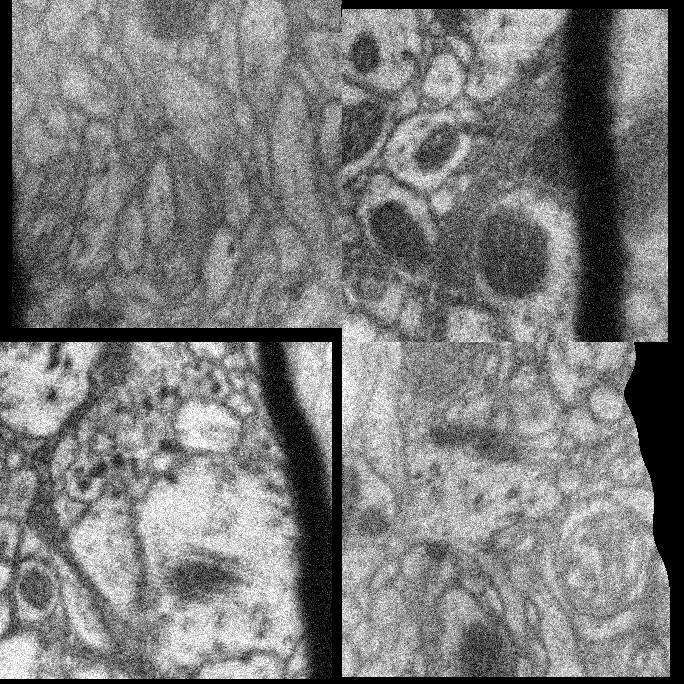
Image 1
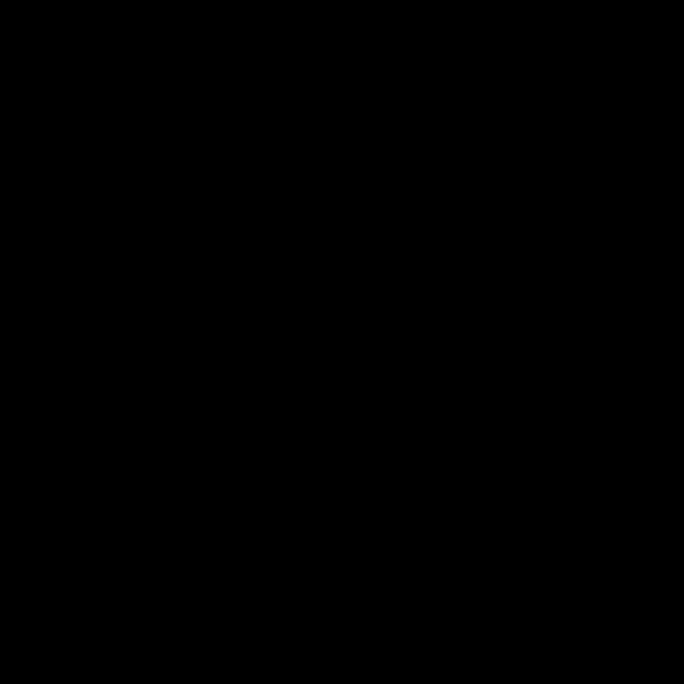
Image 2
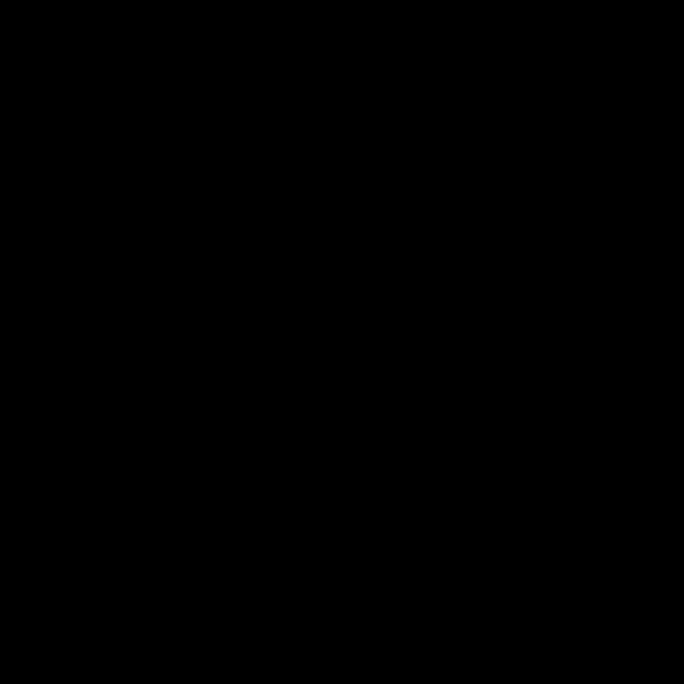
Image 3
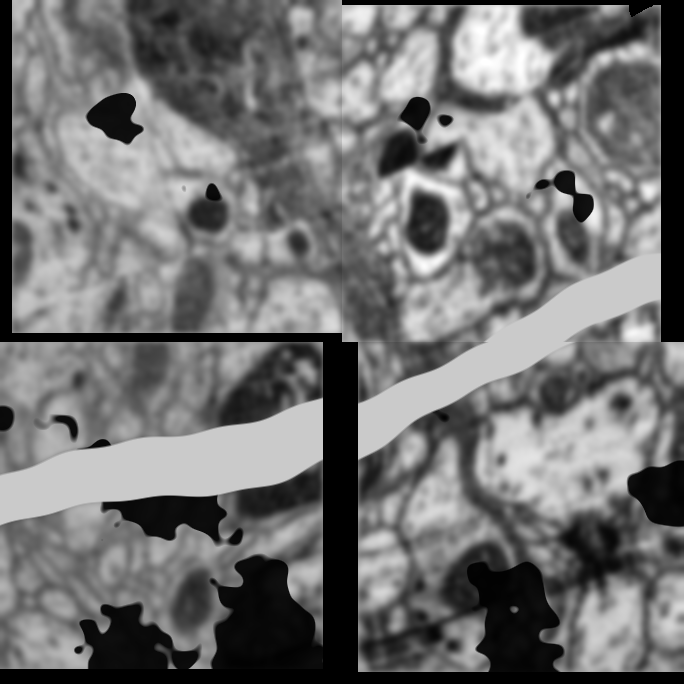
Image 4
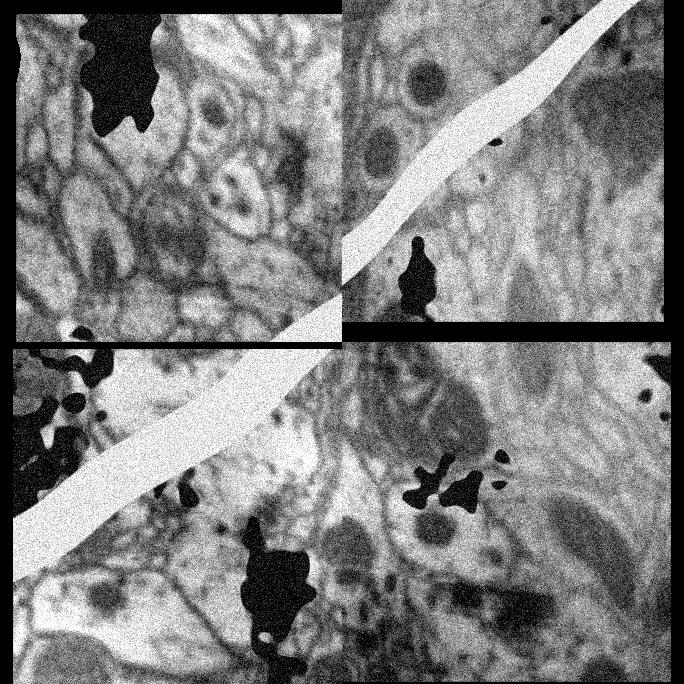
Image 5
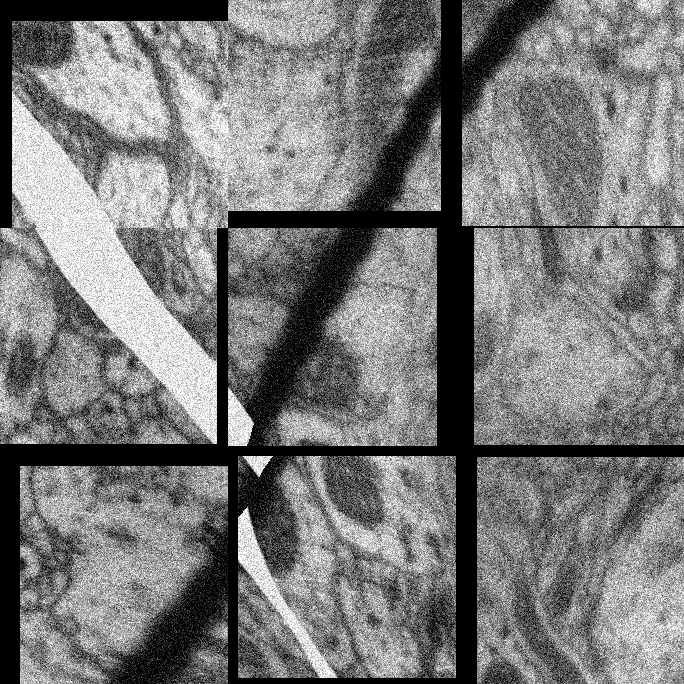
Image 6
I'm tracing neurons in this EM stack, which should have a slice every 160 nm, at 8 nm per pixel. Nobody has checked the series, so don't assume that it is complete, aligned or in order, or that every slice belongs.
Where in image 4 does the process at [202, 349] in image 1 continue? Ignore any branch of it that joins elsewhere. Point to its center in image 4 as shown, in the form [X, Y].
[415, 451]

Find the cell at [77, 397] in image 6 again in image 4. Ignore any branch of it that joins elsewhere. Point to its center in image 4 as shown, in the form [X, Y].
[615, 346]

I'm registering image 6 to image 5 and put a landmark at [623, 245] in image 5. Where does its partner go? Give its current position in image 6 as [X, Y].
[584, 267]

